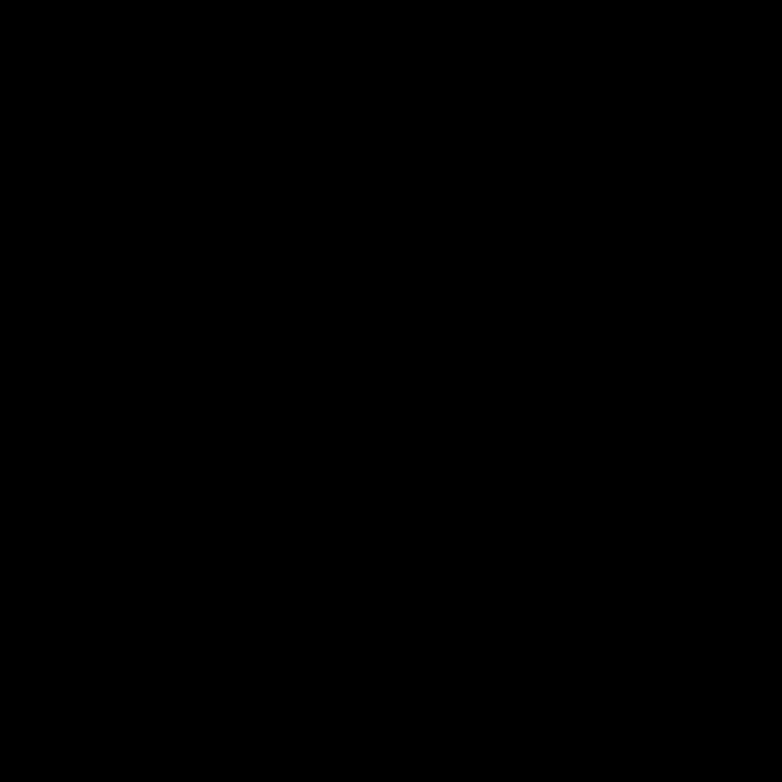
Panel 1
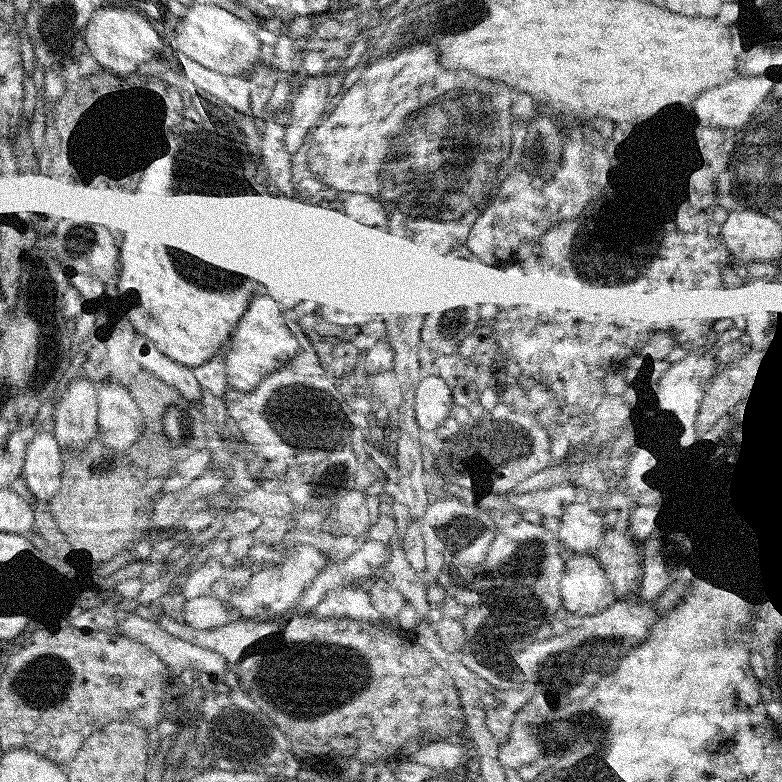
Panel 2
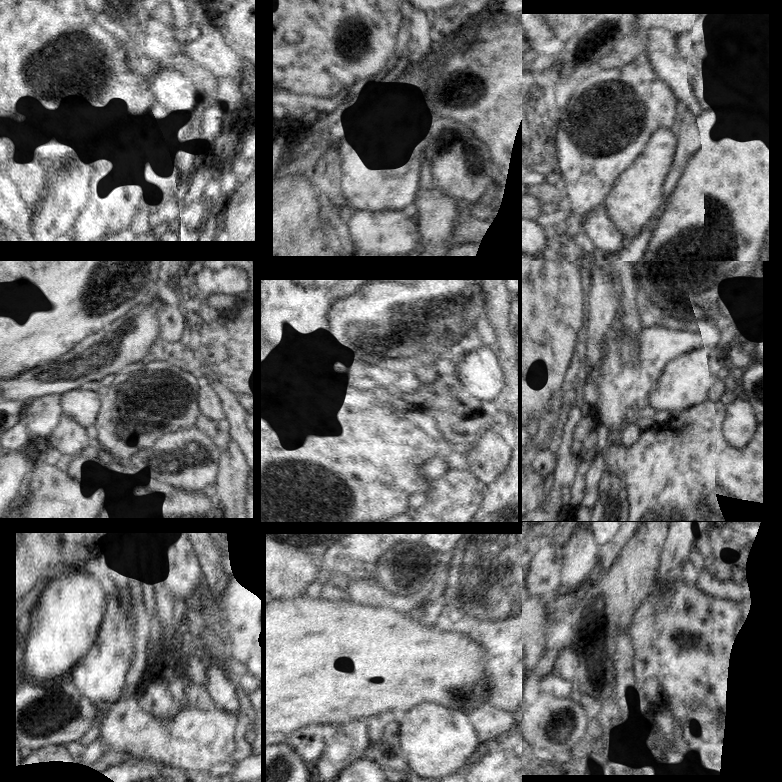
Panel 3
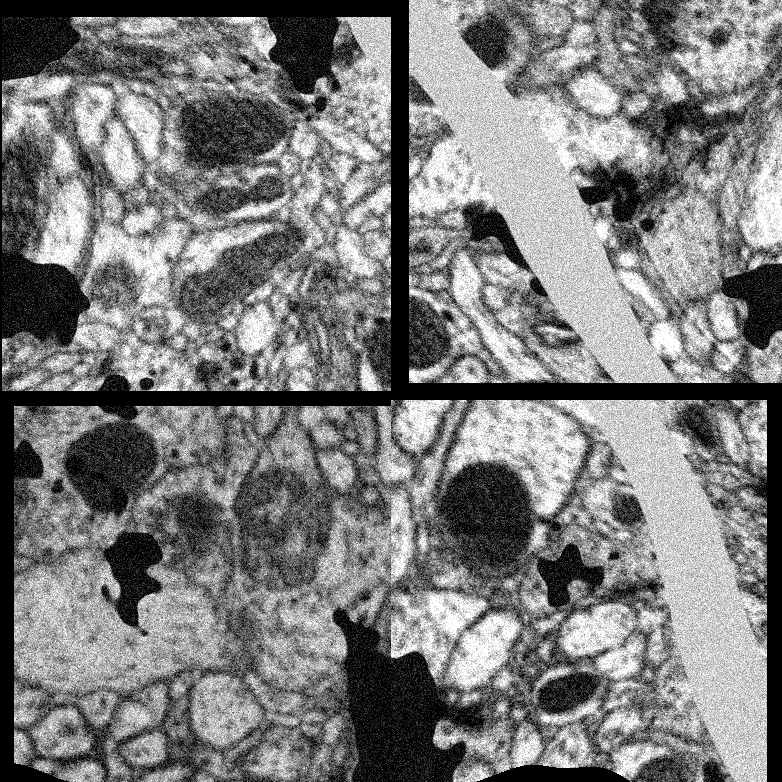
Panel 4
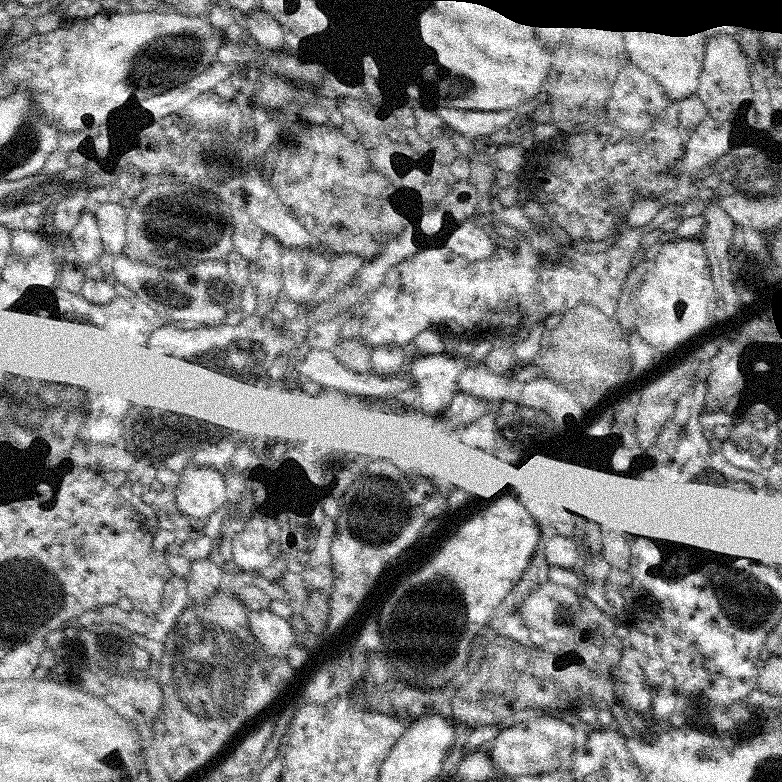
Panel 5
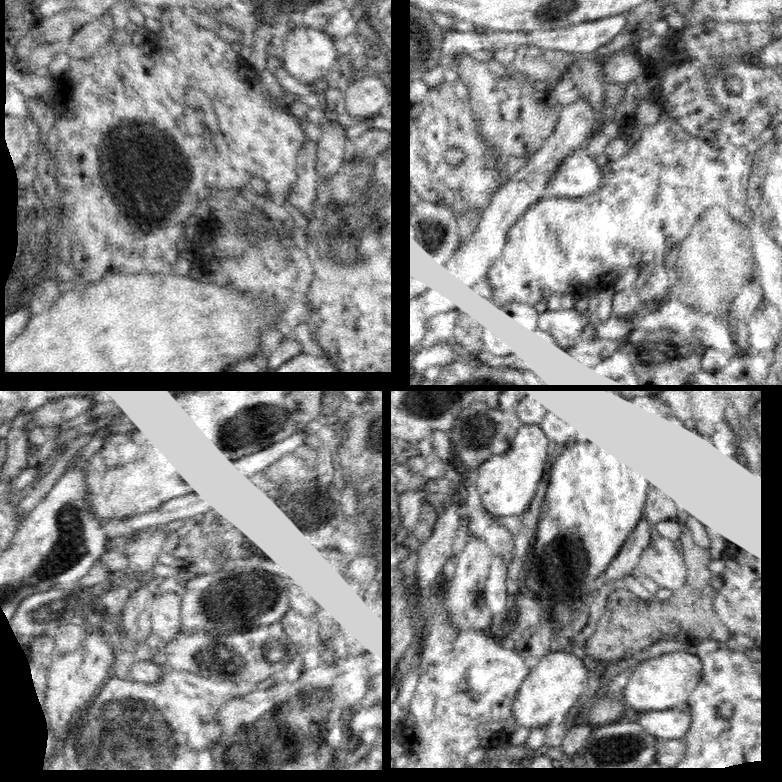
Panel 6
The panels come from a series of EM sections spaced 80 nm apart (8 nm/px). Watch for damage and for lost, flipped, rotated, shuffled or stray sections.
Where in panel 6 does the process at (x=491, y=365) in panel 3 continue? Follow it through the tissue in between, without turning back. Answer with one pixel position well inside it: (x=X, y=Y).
(x=309, y=54)

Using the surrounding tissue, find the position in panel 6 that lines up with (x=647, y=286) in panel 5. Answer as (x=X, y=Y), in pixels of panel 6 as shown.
(x=768, y=181)

